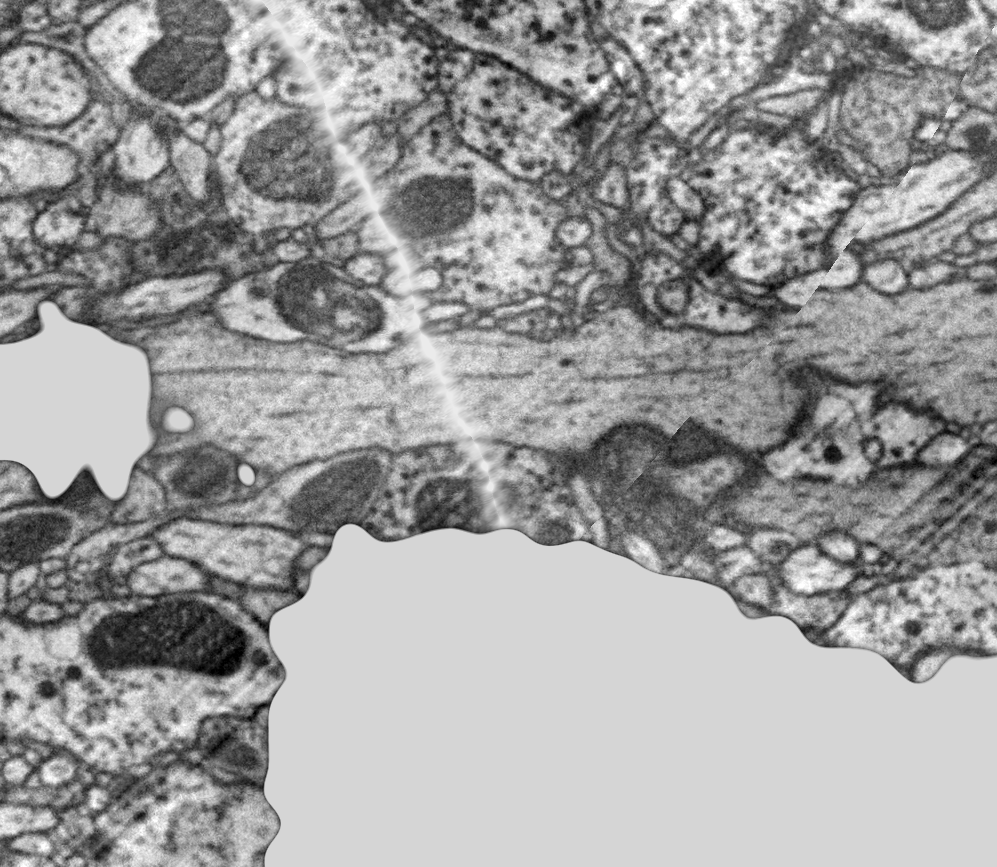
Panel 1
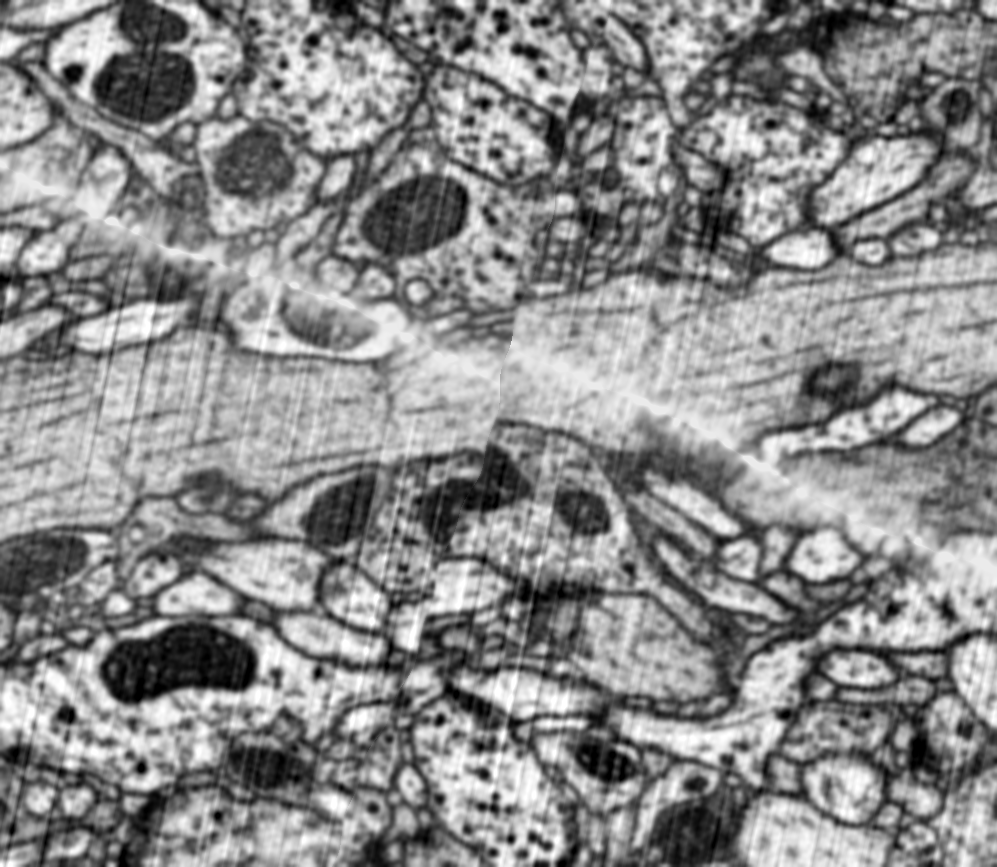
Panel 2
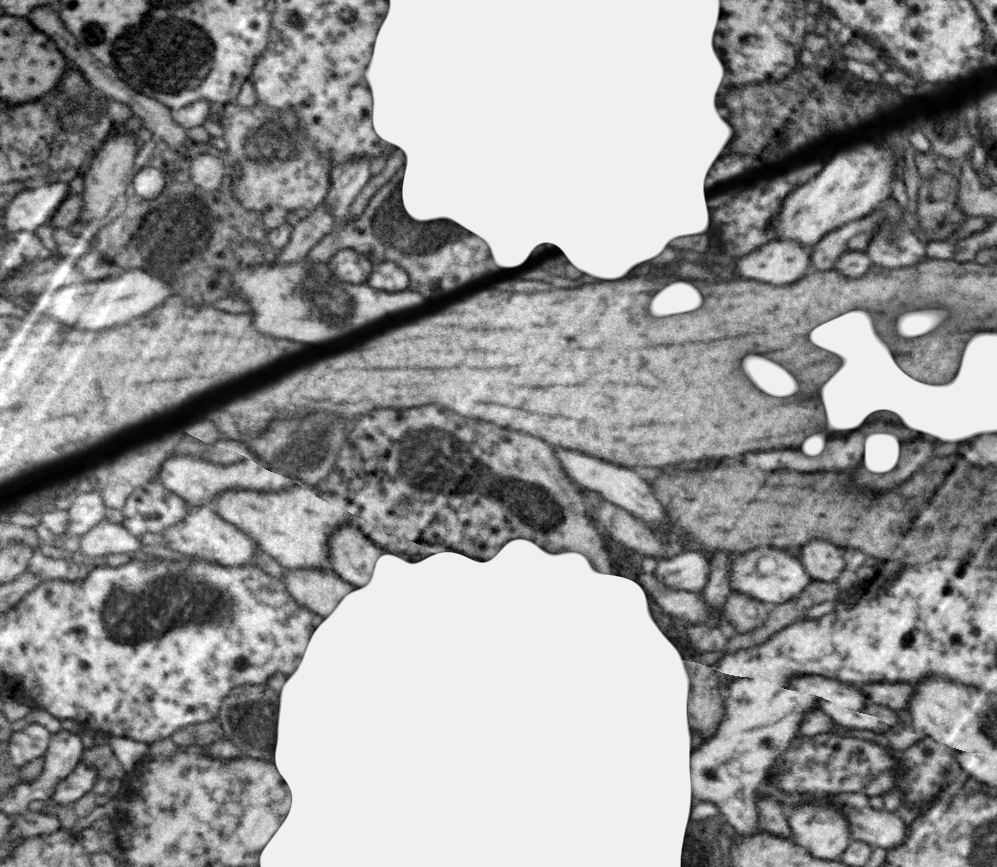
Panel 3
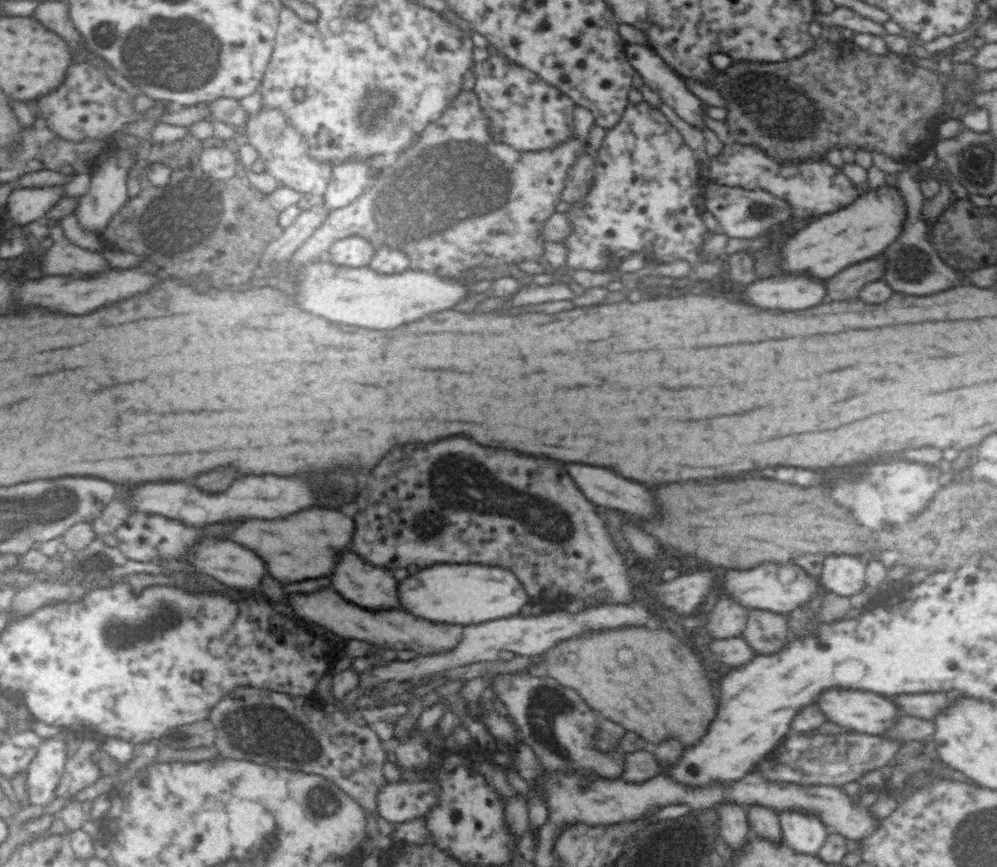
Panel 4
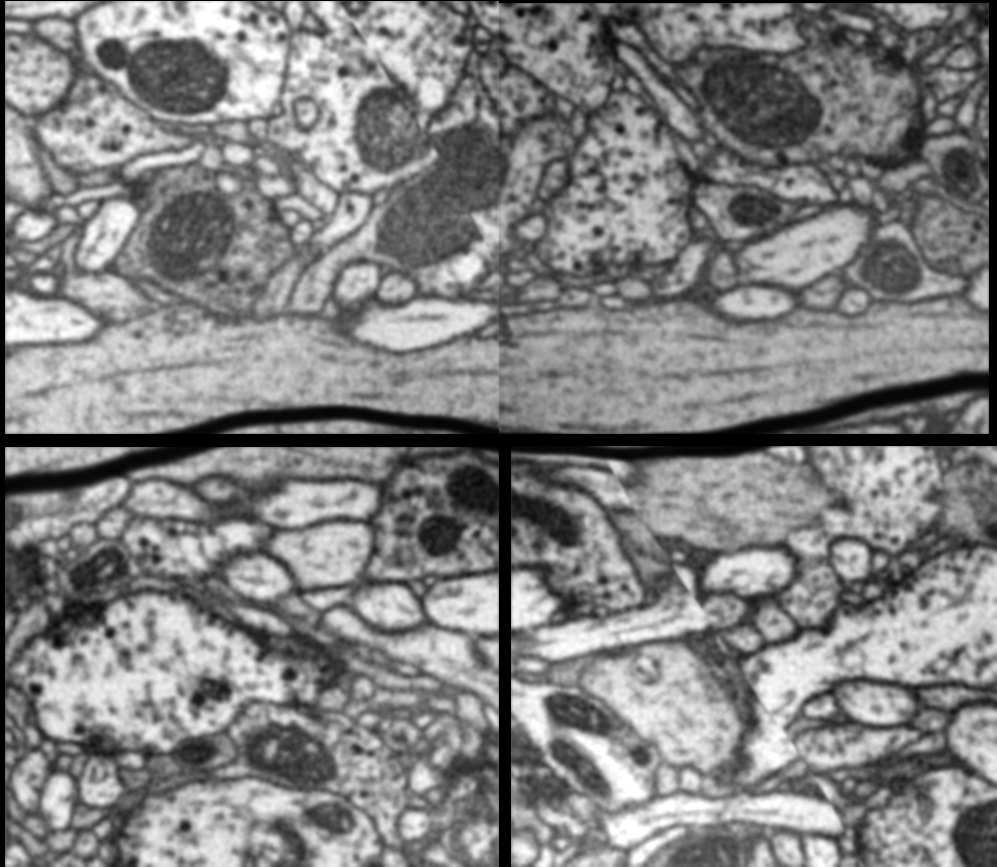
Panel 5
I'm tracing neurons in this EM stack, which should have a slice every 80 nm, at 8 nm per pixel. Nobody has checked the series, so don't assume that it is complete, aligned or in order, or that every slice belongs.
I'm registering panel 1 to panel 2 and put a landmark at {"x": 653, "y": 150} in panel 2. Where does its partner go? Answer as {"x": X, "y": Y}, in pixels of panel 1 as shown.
{"x": 657, "y": 184}

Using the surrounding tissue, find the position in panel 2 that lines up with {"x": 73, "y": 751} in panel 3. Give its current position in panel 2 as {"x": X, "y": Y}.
{"x": 84, "y": 803}

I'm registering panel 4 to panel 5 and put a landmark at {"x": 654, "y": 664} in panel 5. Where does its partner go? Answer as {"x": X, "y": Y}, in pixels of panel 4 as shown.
{"x": 635, "y": 650}

